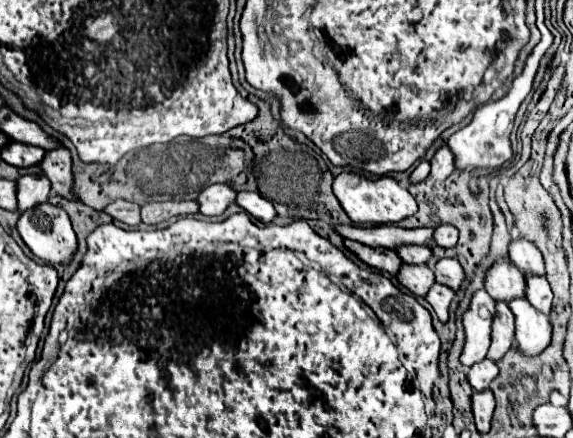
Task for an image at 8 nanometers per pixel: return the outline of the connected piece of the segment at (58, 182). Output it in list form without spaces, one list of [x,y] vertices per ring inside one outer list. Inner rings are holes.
[[[60,147],[60,149],[48,151],[40,167],[44,175],[50,179],[54,193],[58,193],[64,199],[78,201],[76,195],[72,195],[72,157],[68,149]]]

